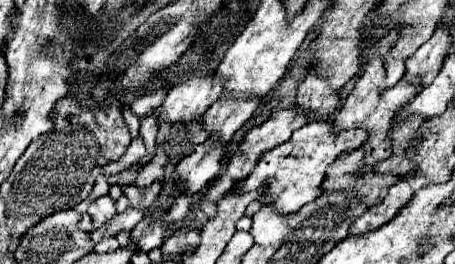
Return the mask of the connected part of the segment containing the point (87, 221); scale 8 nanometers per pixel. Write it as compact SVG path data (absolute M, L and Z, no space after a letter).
M110 194L100 196L90 204L86 214L82 214L82 230L94 232L102 224L106 224L114 214L116 214L116 200Z

